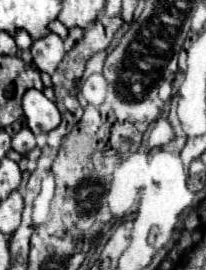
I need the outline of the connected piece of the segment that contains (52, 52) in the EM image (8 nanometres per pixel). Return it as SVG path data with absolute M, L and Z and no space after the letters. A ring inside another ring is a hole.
M48 33L44 39L36 39L32 43L30 51L32 51L34 65L40 71L46 71L48 75L52 75L56 71L58 63L66 55L64 45L62 45L62 39L58 35L54 35L54 33Z

